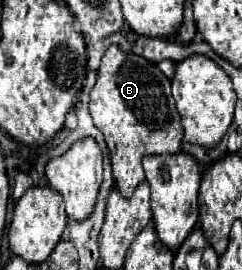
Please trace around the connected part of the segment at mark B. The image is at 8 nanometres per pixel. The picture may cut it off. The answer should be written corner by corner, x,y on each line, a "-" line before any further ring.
111,45
101,59
97,83
91,91
89,111
95,127
103,133
111,153
115,187
123,197
131,197
137,185
145,183
141,159
145,155
173,155
181,151
183,129
175,101
171,97
171,81
147,59
125,53

